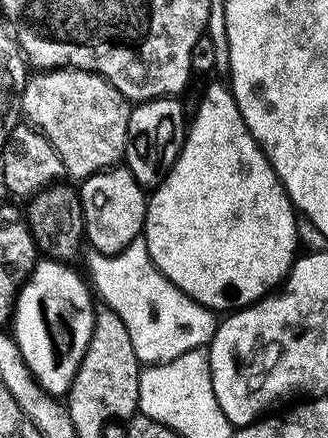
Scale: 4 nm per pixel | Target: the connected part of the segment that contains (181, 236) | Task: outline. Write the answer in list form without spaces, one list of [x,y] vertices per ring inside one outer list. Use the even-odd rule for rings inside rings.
[[[225,84],[208,86],[198,110],[192,113],[182,153],[146,202],[144,236],[154,266],[205,309],[244,309],[275,292],[290,274],[300,253],[297,220],[286,188],[248,131],[233,93]]]

